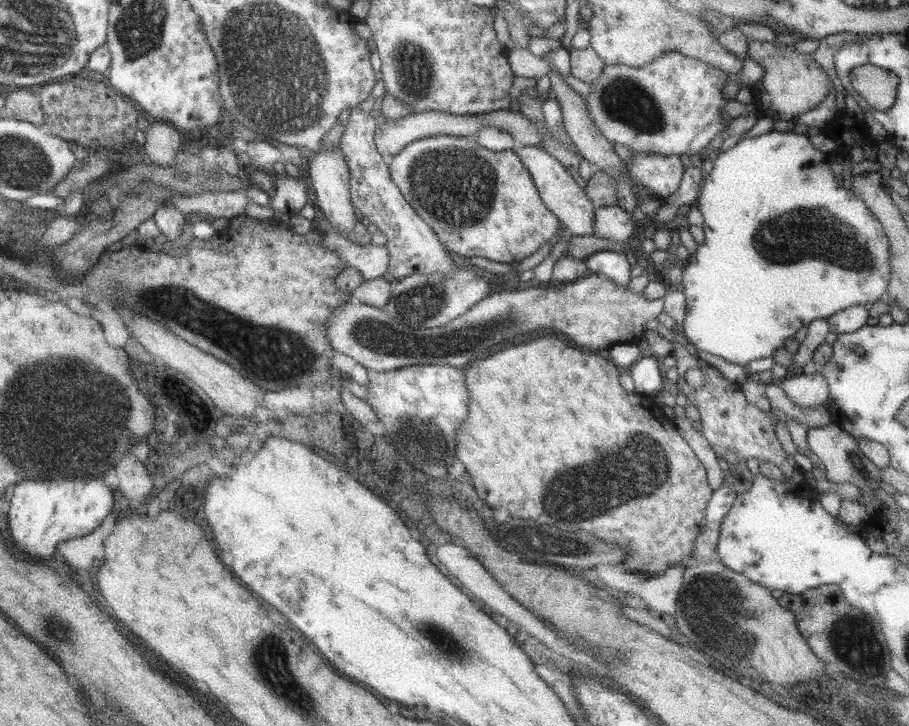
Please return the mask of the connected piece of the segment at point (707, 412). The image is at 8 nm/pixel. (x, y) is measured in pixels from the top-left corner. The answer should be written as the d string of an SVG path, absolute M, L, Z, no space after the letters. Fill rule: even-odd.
M679 342L672 343L670 355L676 360L678 379L674 387L680 394L685 396L686 402L697 409L702 424L702 435L714 450L717 458L723 458L729 465L747 458L756 458L758 461L775 464L782 475L789 479L795 470L799 470L793 457L787 455L777 438L774 426L769 418L769 413L751 406L743 397L741 387L737 383L731 383L724 378L715 367L711 367L695 355L687 353L687 349ZM697 367L705 375L704 383L699 388L691 388L684 381L683 373L687 368Z

